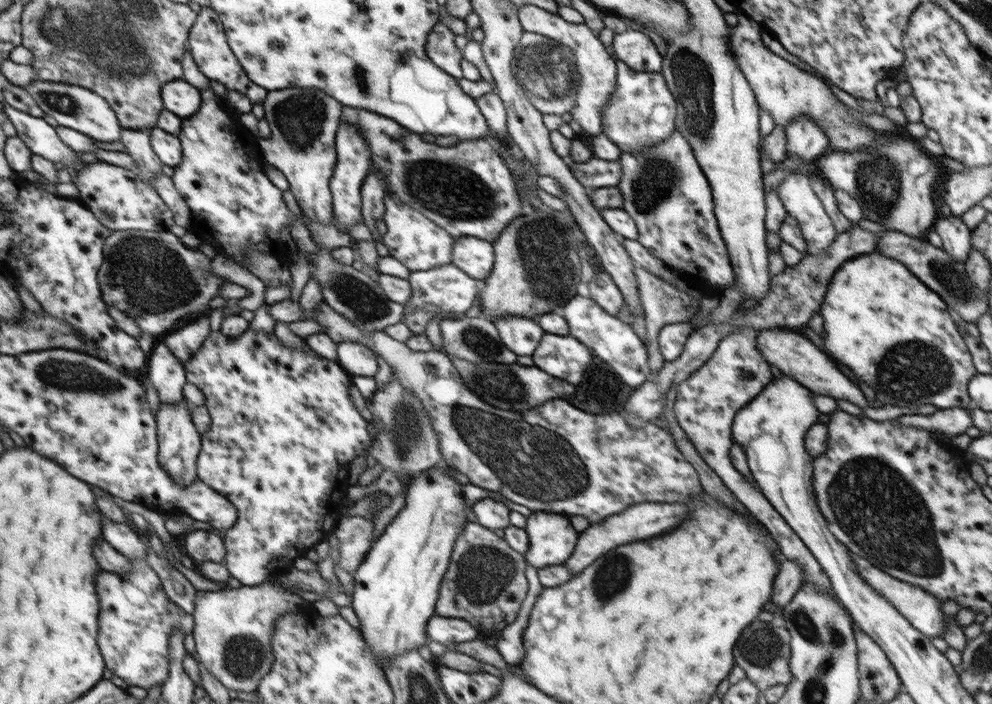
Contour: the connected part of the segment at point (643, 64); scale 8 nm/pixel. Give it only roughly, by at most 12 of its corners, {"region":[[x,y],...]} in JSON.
{"region":[[644,32],[615,34],[613,50],[636,72],[661,72],[663,56]]}

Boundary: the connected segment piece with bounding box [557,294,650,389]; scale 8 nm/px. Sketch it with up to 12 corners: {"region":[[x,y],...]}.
{"region":[[595,300],[557,310],[570,336],[632,388],[649,378],[646,344]]}

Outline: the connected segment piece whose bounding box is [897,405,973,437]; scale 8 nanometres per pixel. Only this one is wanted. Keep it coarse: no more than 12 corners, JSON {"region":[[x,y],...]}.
{"region":[[969,408],[937,409],[934,414],[900,415],[902,426],[964,434],[972,424]]}

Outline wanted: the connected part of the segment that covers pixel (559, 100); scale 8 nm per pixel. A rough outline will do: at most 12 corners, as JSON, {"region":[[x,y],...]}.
{"region":[[523,31],[512,73],[544,115],[568,117],[580,88],[573,50]]}

